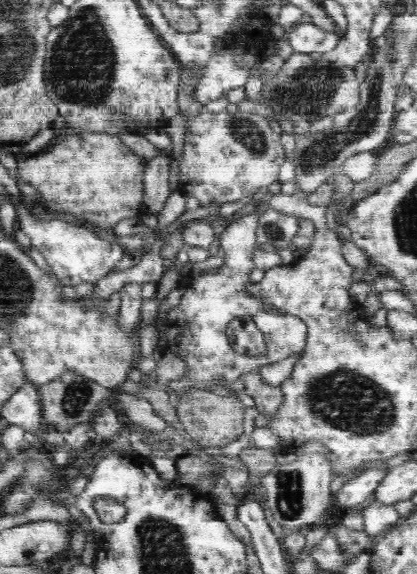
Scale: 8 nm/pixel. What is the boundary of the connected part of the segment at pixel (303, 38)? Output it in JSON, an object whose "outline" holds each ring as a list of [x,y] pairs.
{"outline":[[[304,23],[295,25],[290,29],[286,29],[284,39],[289,39],[292,44],[293,51],[298,53],[326,53],[332,51],[341,38],[336,34],[332,34],[332,27],[320,27],[312,23]]]}

